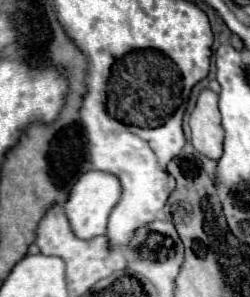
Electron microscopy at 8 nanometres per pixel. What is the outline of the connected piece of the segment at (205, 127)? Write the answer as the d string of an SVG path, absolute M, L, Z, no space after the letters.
M204 90L198 96L196 108L190 116L192 128L192 144L206 158L220 160L220 112L218 112L218 94L212 90Z

